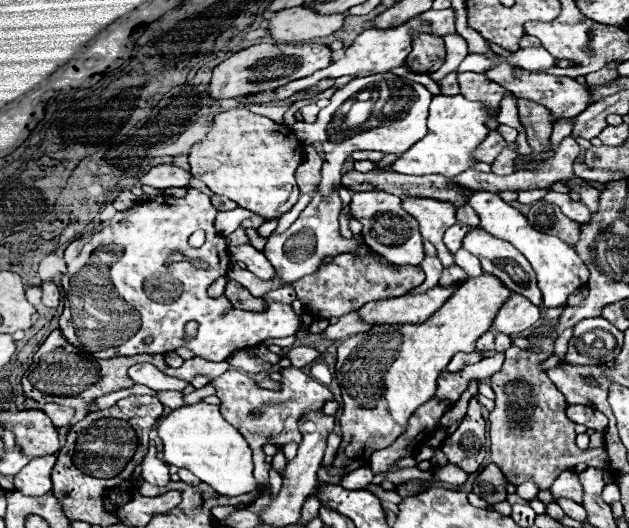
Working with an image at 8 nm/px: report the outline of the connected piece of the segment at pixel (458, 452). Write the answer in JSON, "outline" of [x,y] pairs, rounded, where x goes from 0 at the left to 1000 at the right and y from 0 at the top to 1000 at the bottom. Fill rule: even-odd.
{"outline":[[[757,752],[747,756],[744,782],[731,797],[725,820],[703,839],[703,854],[712,866],[712,877],[731,884],[734,892],[760,896],[769,884],[773,869],[773,801],[766,794],[766,767]]]}

